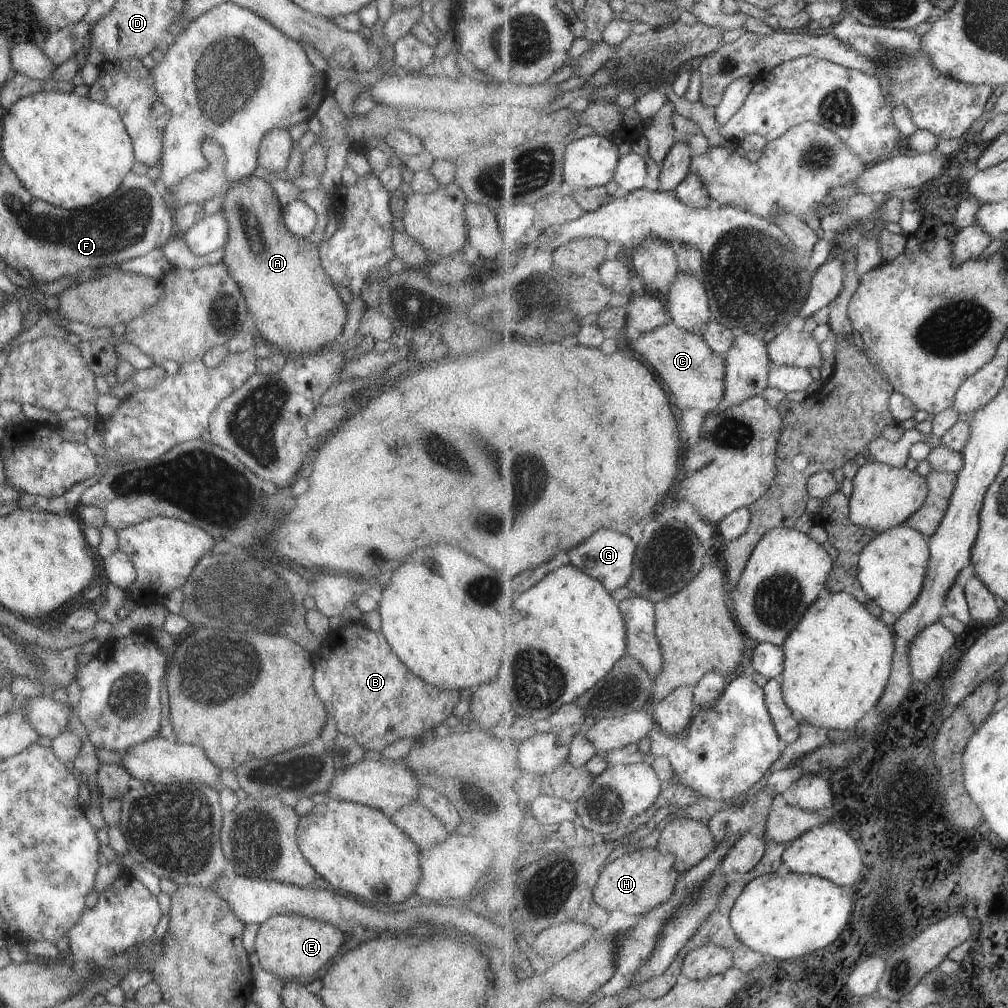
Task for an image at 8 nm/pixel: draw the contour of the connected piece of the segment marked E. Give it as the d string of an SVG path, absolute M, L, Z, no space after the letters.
M273 915L258 927L253 944L259 966L278 979L309 981L319 976L343 946L343 931L301 915Z

